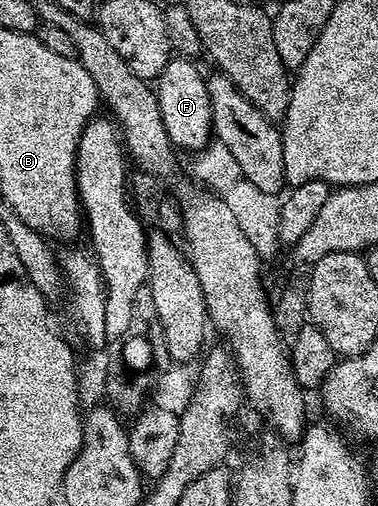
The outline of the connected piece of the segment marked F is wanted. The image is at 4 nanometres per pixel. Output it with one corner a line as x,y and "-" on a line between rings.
172,57
153,83
161,109
161,121
165,121
165,133
169,133
171,146
180,152
198,153
213,139
207,80
195,62
191,57

